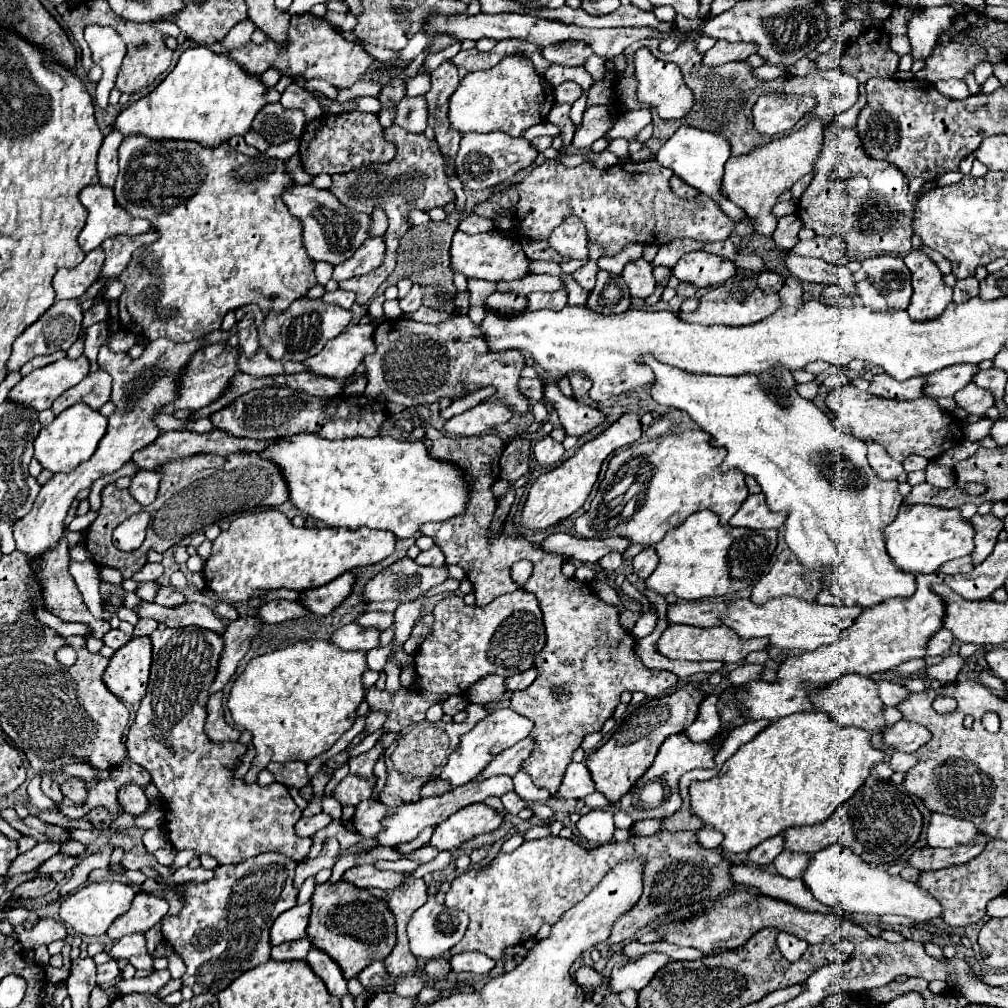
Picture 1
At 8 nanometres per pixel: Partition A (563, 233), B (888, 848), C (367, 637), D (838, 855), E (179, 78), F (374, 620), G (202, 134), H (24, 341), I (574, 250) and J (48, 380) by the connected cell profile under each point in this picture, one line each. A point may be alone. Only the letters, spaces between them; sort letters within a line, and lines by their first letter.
A I
B
C
D
E G
F
H
J

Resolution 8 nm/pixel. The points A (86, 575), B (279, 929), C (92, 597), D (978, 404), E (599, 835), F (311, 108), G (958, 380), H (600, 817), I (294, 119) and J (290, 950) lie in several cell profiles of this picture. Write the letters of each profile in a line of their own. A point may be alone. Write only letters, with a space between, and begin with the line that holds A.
A C
B
D
E H
F
G
I
J

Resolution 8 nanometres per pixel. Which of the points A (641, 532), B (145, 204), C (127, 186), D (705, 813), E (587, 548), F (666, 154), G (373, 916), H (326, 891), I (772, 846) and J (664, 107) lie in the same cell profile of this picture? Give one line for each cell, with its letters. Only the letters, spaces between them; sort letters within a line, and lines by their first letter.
A
B C
D
E
F
G H
I
J

